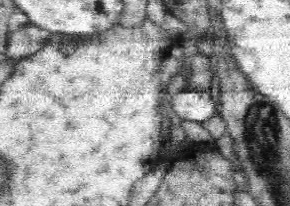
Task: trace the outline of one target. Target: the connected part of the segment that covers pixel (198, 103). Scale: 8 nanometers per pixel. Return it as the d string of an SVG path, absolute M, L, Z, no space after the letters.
M183 89L172 97L171 106L183 120L204 122L218 117L217 101L209 90Z

